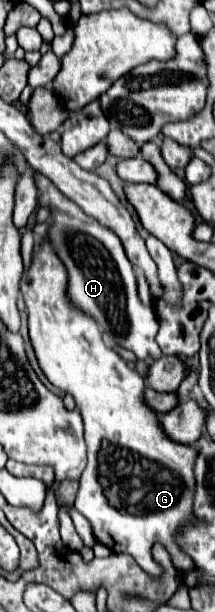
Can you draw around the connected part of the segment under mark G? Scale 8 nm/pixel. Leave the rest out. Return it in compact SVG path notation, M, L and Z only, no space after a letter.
M43 245L43 249L35 249L31 269L23 275L21 281L21 293L27 305L31 345L39 367L49 383L75 399L75 405L85 425L87 467L81 475L81 491L77 491L75 509L89 521L93 537L99 543L103 543L113 552L129 553L143 571L153 575L151 547L153 543L161 543L169 551L175 569L179 573L187 573L193 569L193 565L191 559L175 545L175 533L179 525L195 521L195 517L191 517L195 493L195 447L175 445L173 441L167 441L167 437L163 437L163 429L159 429L159 415L151 413L151 409L143 405L143 377L137 371L129 369L127 363L103 343L101 331L95 321L83 317L77 309L71 309L71 305L67 305L67 293L63 293L63 289L67 289L67 273L63 273L59 257L55 257L55 253L47 249L47 245Z

